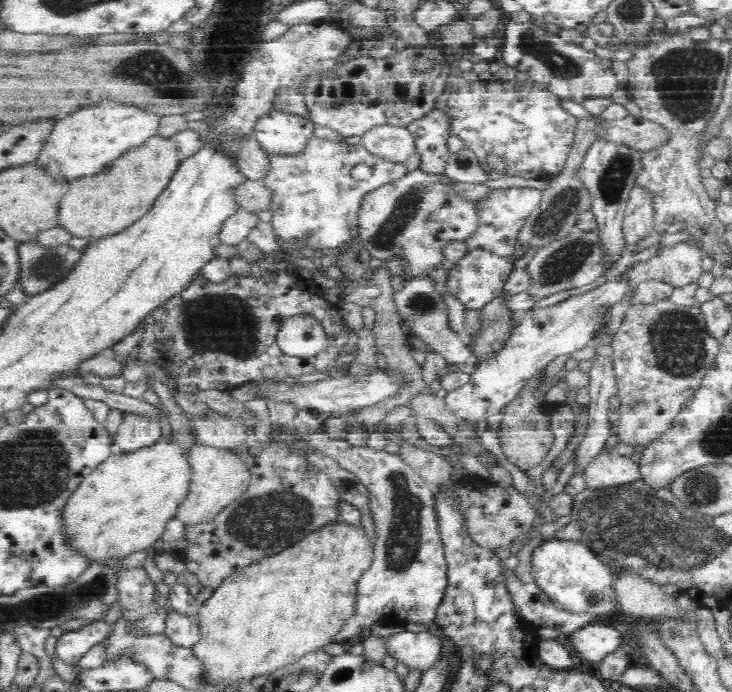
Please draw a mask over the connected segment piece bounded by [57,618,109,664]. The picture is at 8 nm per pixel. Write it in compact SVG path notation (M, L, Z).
M103 619L92 620L86 626L64 633L57 640L57 656L66 663L78 663L92 647L105 639L109 624Z

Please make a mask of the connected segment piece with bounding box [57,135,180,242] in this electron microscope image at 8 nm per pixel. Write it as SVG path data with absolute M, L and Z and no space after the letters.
M154 136L154 140L150 140L144 148L136 148L128 156L116 160L104 175L70 182L68 192L59 204L57 226L71 238L87 242L120 234L152 208L176 172L179 160L176 143Z

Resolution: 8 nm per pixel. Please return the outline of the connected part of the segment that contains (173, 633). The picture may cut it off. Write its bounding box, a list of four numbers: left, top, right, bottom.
[163,609,199,648]

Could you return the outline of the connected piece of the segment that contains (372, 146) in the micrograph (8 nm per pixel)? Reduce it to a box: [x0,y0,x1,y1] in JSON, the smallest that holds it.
[361,126,417,162]

